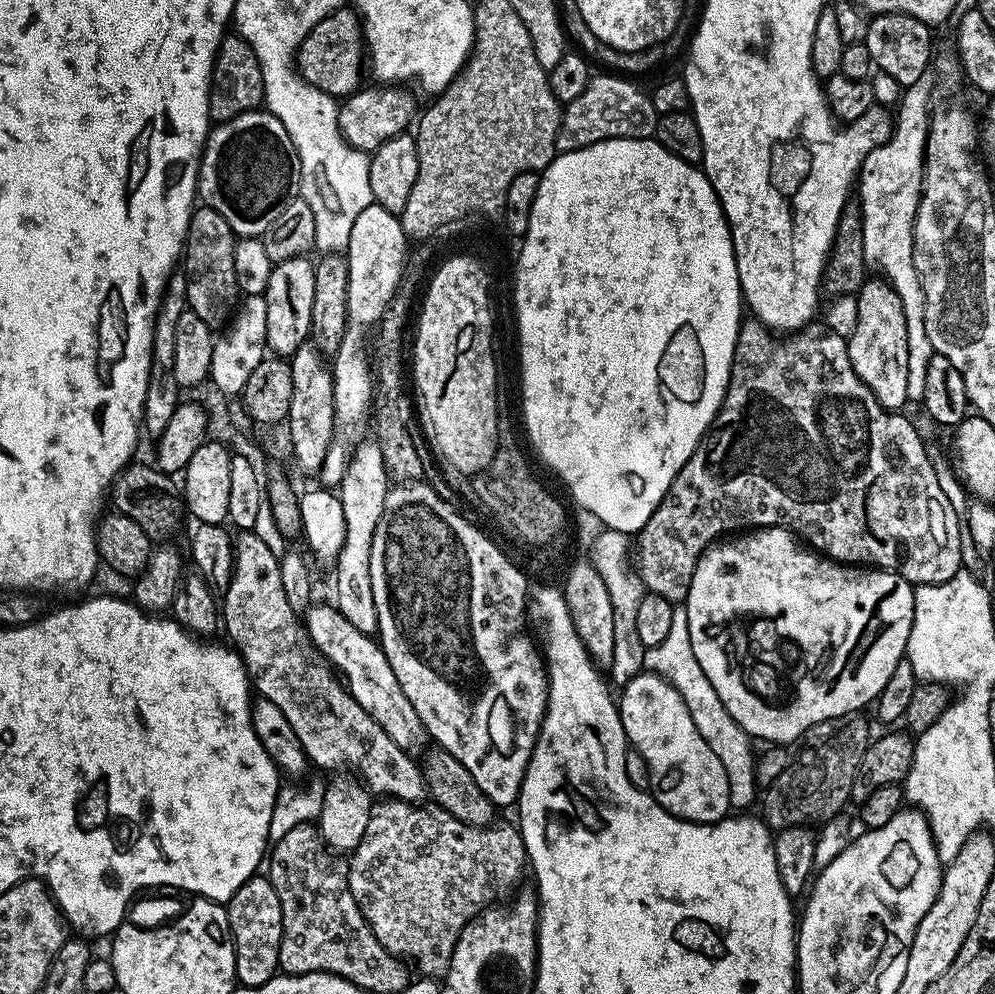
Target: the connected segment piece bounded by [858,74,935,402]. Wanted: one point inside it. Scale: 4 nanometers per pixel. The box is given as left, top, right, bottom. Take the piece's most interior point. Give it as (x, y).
(891, 178)

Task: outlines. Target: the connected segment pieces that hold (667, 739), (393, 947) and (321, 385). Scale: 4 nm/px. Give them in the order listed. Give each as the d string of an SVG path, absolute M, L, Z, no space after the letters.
M644 670L633 676L629 684L623 685L621 696L618 696L618 707L624 732L628 743L640 751L646 758L646 766L650 770L648 788L656 801L679 820L689 820L695 824L717 824L729 815L730 782L726 782L726 770L718 754L706 746L706 738L698 734L698 726L694 726L694 718L690 718L690 710L686 710L686 702L682 702L682 694L670 686L660 676Z
M384 798L379 802L373 803L370 810L370 822L366 822L366 832L362 834L362 842L357 848L352 849L350 859L352 861L346 864L348 873L348 885L350 894L354 894L354 902L358 902L358 910L362 910L365 921L370 930L374 932L377 942L385 948L388 953L403 958L410 962L411 967L417 968L419 975L424 978L440 978L448 971L448 963L454 954L454 946L462 934L462 930L467 926L473 916L477 915L485 906L491 905L492 900L499 894L503 888L508 888L520 876L520 871L525 871L526 857L524 855L524 843L520 837L520 829L515 823L499 824L493 822L487 826L479 824L467 824L466 822L454 818L446 810L435 806L427 806L420 802L409 802L406 800L397 800L395 798Z
M306 342L290 358L290 378L294 380L294 392L290 394L286 429L293 444L291 459L296 460L295 467L301 472L316 474L320 471L320 463L326 456L334 430L332 369L324 353Z

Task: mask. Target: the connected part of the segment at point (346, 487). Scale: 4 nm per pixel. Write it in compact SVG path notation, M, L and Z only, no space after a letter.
M364 438L352 451L350 462L346 466L346 474L338 485L338 495L345 518L345 542L336 558L336 597L334 603L337 610L351 622L362 634L370 637L377 635L378 610L374 607L374 590L370 590L370 542L374 538L374 530L378 526L378 518L382 518L382 506L388 493L390 481L386 467L383 465L382 450L375 439Z

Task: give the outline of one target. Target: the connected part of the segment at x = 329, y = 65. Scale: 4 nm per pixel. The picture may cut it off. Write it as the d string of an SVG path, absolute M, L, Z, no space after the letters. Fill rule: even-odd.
M341 6L331 12L300 44L294 61L296 70L310 86L318 86L326 94L337 98L351 96L361 87L360 67L366 64L366 49L360 17L351 7Z

